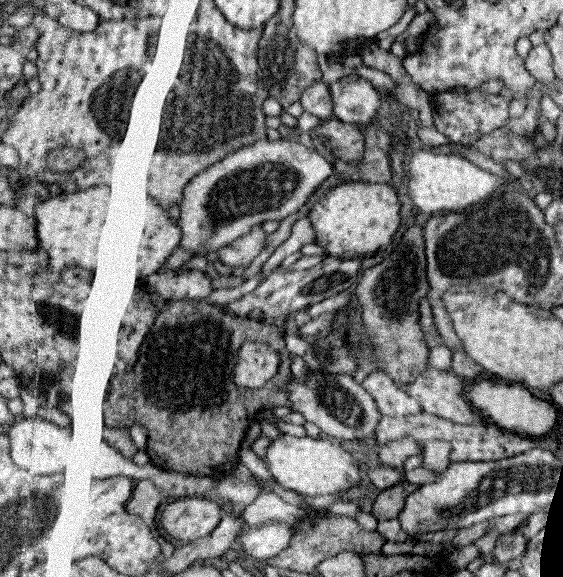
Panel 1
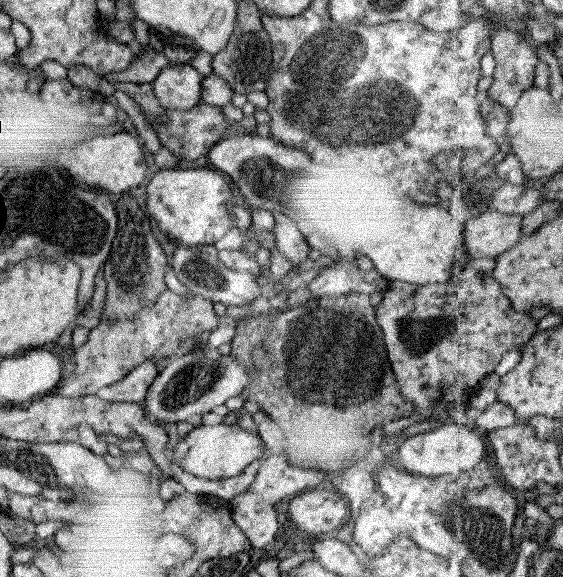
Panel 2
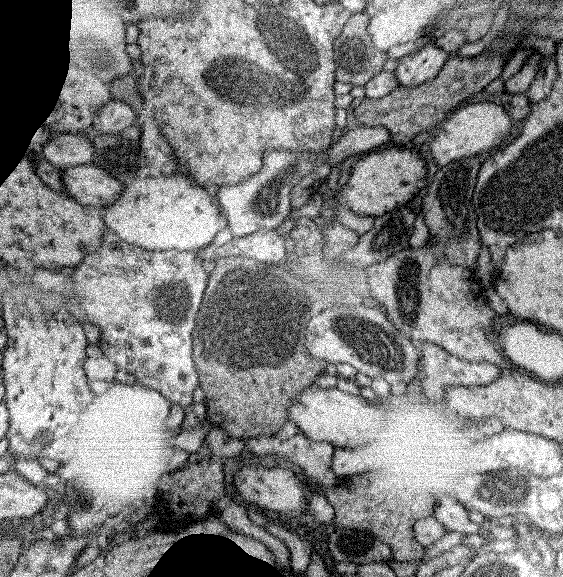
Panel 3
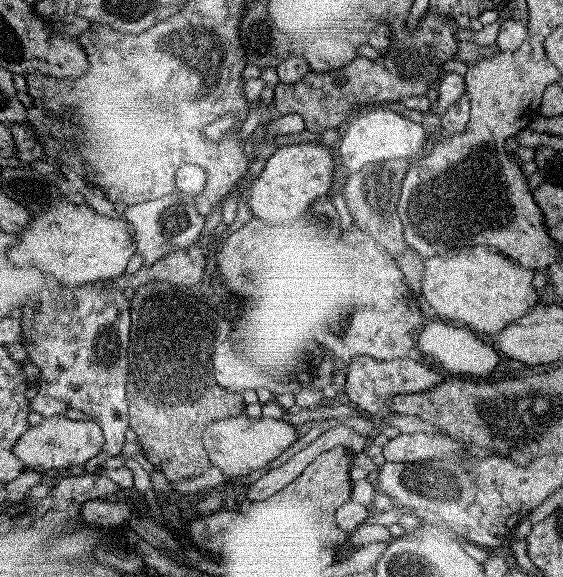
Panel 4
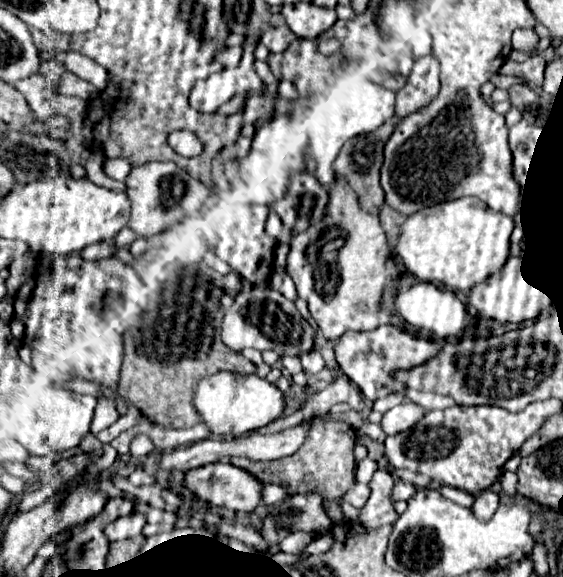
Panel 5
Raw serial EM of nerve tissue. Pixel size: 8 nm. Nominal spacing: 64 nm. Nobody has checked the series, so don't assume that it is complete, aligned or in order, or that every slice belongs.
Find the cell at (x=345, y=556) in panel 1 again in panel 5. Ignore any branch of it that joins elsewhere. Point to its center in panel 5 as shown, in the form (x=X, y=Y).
(x=357, y=496)

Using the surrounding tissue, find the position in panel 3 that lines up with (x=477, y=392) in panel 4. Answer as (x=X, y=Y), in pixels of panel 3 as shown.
(x=548, y=390)

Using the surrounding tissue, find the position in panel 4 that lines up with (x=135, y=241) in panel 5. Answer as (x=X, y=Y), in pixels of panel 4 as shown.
(x=133, y=279)

